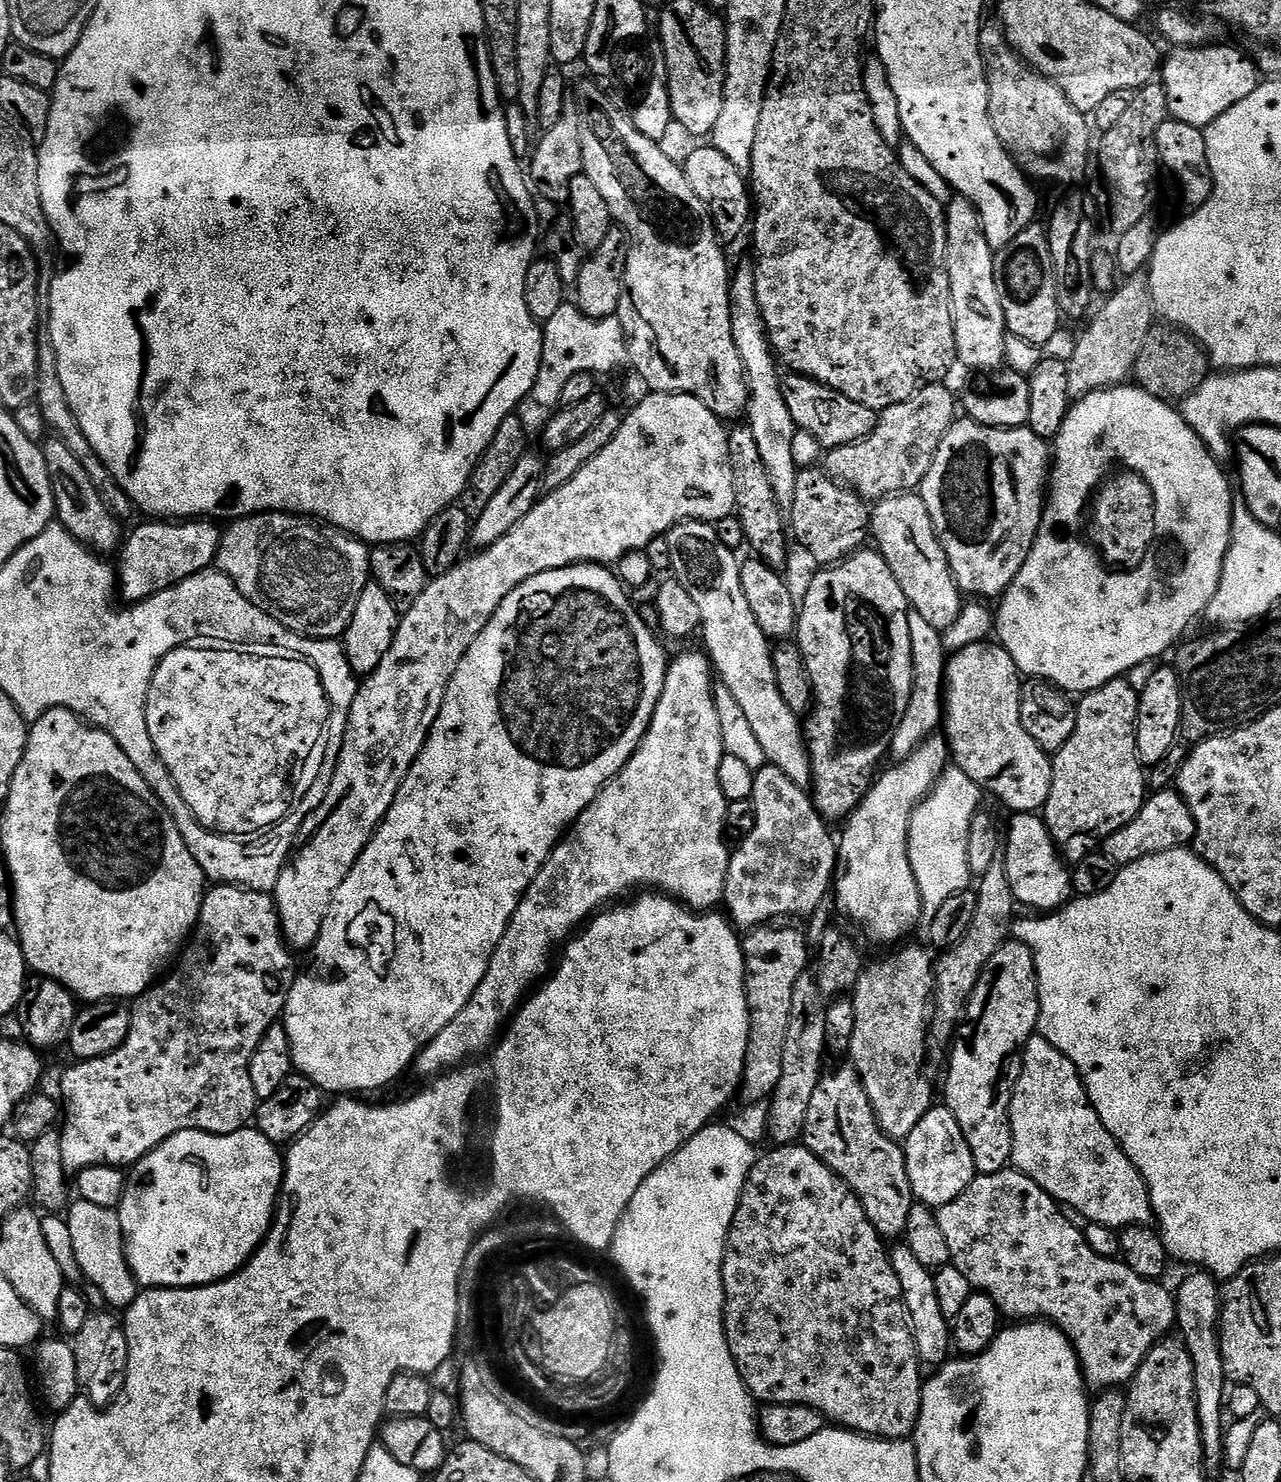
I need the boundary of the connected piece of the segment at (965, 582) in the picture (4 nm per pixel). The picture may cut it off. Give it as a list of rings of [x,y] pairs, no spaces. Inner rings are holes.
[[[967,418],[957,419],[948,427],[948,432],[942,438],[942,442],[934,454],[934,462],[930,462],[930,470],[926,474],[924,481],[920,483],[918,495],[922,498],[922,502],[926,502],[926,510],[930,510],[930,522],[934,522],[936,536],[940,539],[942,550],[946,550],[948,561],[950,562],[950,570],[956,579],[956,585],[960,587],[961,593],[968,595],[969,592],[972,598],[986,598],[982,596],[999,598],[1003,596],[1004,591],[1010,586],[1010,582],[1018,574],[1018,570],[1022,570],[1022,566],[1032,549],[1034,538],[1040,529],[1046,503],[1046,485],[1049,480],[1050,444],[1049,441],[1043,440],[1038,434],[1034,434],[1034,430],[1030,430],[1026,426],[1023,428],[982,426],[978,422]]]

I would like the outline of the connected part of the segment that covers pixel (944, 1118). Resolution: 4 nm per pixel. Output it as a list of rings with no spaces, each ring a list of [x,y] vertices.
[[[933,1106],[928,1113],[910,1130],[910,1134],[902,1142],[904,1157],[906,1158],[906,1174],[910,1178],[912,1195],[919,1203],[928,1208],[938,1210],[977,1176],[974,1166],[974,1154],[970,1154],[970,1146],[966,1146],[966,1138],[962,1138],[962,1126],[958,1126],[958,1118],[950,1114],[950,1110],[943,1106]]]

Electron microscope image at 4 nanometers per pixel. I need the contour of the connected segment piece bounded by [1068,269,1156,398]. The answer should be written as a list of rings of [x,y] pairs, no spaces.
[[[1145,269],[1125,277],[1105,300],[1106,304],[1091,326],[1077,335],[1074,356],[1068,360],[1070,394],[1073,398],[1097,392],[1099,388],[1123,385],[1127,381],[1124,379],[1133,375],[1136,359],[1142,354],[1142,346],[1156,320]]]

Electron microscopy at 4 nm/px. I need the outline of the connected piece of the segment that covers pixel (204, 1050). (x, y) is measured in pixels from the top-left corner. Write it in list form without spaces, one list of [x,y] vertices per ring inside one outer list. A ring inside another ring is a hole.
[[[218,884],[209,887],[204,894],[200,923],[196,925],[186,947],[179,953],[180,965],[176,969],[173,967],[159,982],[153,983],[147,992],[135,997],[131,1005],[132,1021],[130,1034],[126,1034],[126,1042],[122,1042],[118,1050],[102,1058],[73,1063],[73,1068],[66,1069],[64,1077],[60,1080],[61,1097],[59,1096],[59,1099],[62,1101],[64,1128],[61,1127],[59,1133],[62,1138],[62,1162],[69,1173],[79,1174],[90,1166],[114,1166],[123,1169],[125,1166],[134,1165],[146,1154],[153,1152],[166,1138],[186,1130],[225,1136],[245,1127],[250,1118],[255,1117],[258,1103],[254,1094],[254,1085],[250,1082],[250,1058],[254,1050],[258,1050],[258,1042],[262,1042],[262,1034],[266,1034],[270,1025],[277,1023],[284,1015],[284,1007],[298,975],[298,967],[296,968],[295,962],[292,961],[291,954],[293,955],[284,939],[284,933],[280,931],[280,915],[272,892],[240,888],[237,884]]]

